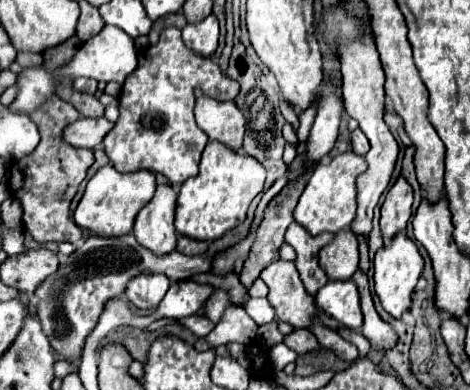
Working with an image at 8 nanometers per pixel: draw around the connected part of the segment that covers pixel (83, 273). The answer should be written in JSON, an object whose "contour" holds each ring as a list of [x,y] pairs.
{"contour":[[[132,234],[118,238],[90,236],[86,242],[68,258],[60,262],[56,274],[52,274],[32,296],[32,304],[38,306],[38,320],[44,334],[48,334],[50,344],[56,352],[64,354],[74,362],[80,356],[82,344],[92,332],[102,314],[104,302],[116,298],[124,292],[128,280],[140,272],[158,272],[166,274],[172,282],[190,280],[194,274],[210,272],[214,258],[206,254],[184,256],[180,252],[170,252],[166,256],[154,256],[150,250],[142,248]]]}

